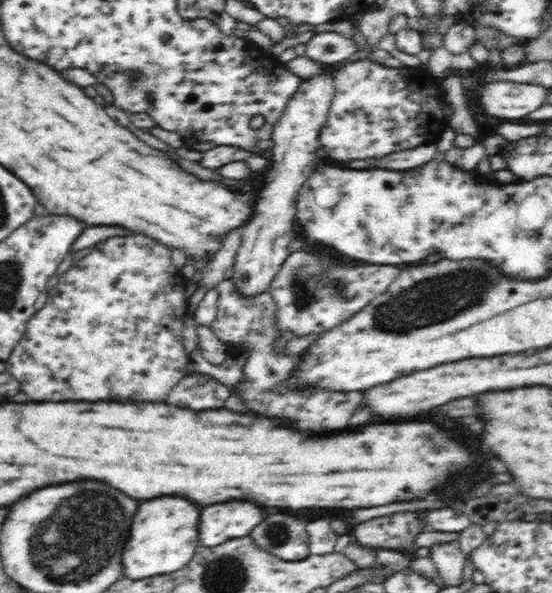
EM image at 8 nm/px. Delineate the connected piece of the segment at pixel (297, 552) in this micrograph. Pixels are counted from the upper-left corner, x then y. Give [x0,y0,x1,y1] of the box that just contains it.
[249,514,311,561]

